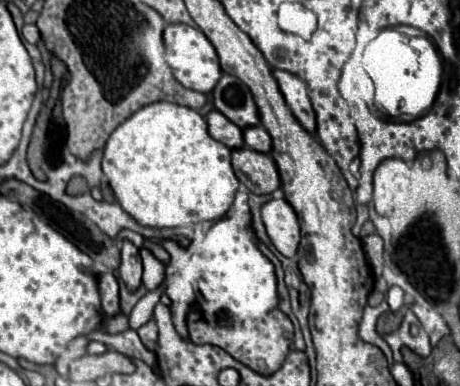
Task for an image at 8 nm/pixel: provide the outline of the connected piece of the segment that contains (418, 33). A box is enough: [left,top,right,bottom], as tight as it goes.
[385,25,435,45]

